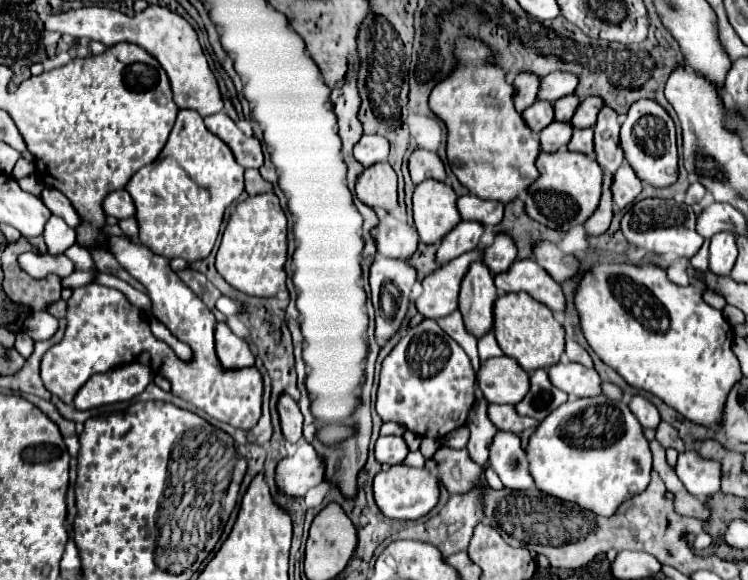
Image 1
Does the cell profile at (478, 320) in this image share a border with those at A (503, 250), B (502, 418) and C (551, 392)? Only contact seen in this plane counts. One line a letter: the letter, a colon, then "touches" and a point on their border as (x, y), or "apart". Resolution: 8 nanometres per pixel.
A: touches (487, 267)
B: apart
C: apart

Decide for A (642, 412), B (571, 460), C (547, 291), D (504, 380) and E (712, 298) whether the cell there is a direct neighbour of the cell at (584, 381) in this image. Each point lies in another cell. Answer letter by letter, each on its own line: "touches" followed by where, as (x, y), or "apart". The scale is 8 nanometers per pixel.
A: apart
B: touches (592, 396)
C: apart
D: apart
E: apart

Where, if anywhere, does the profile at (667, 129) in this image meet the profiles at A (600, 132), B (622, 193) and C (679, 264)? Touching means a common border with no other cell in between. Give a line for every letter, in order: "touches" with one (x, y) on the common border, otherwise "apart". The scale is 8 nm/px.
A: touches (620, 142)
B: touches (634, 170)
C: apart

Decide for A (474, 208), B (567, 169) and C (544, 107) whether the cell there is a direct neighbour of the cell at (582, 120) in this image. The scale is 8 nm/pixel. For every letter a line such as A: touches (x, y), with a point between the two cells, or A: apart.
A: apart
B: apart
C: apart

